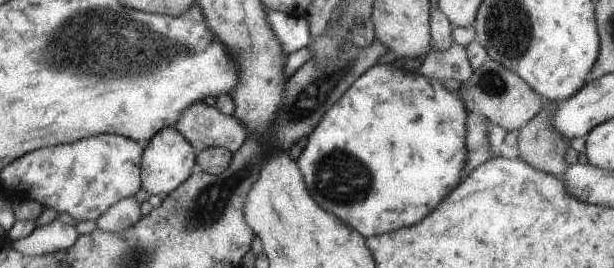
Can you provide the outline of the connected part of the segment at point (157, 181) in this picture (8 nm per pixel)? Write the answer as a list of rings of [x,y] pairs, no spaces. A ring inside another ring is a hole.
[[[176,127],[159,130],[148,142],[141,158],[141,188],[148,194],[158,194],[163,197],[178,188],[194,172],[197,153],[189,140],[178,132]]]

